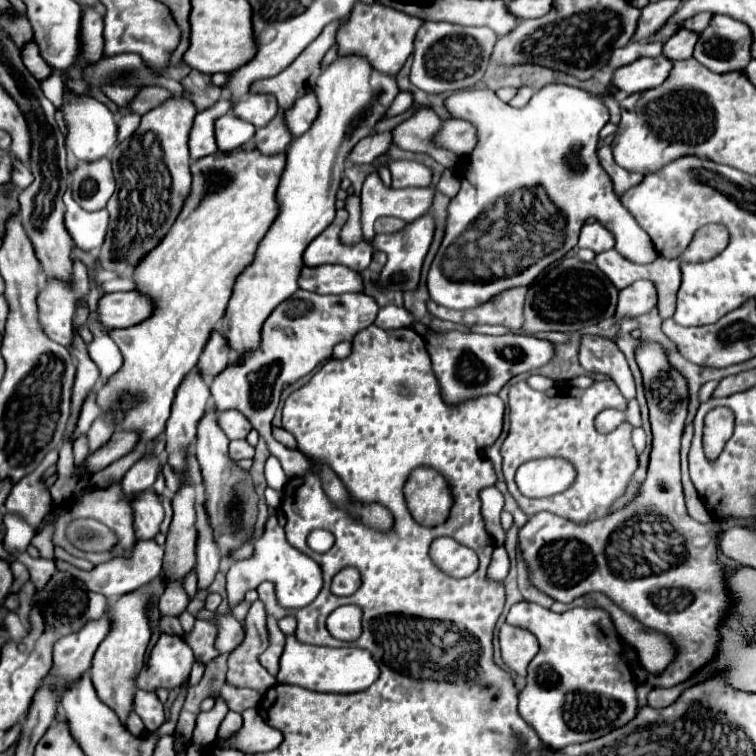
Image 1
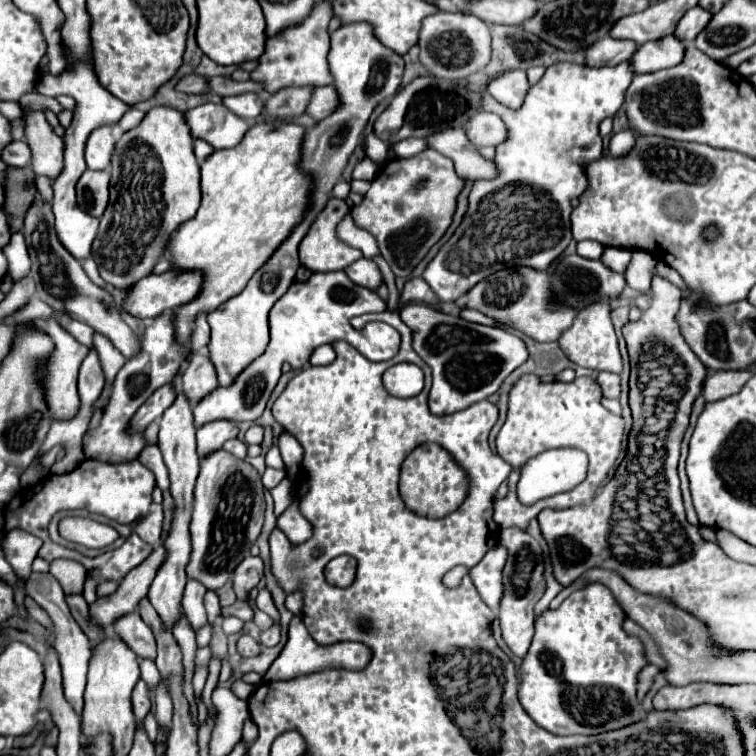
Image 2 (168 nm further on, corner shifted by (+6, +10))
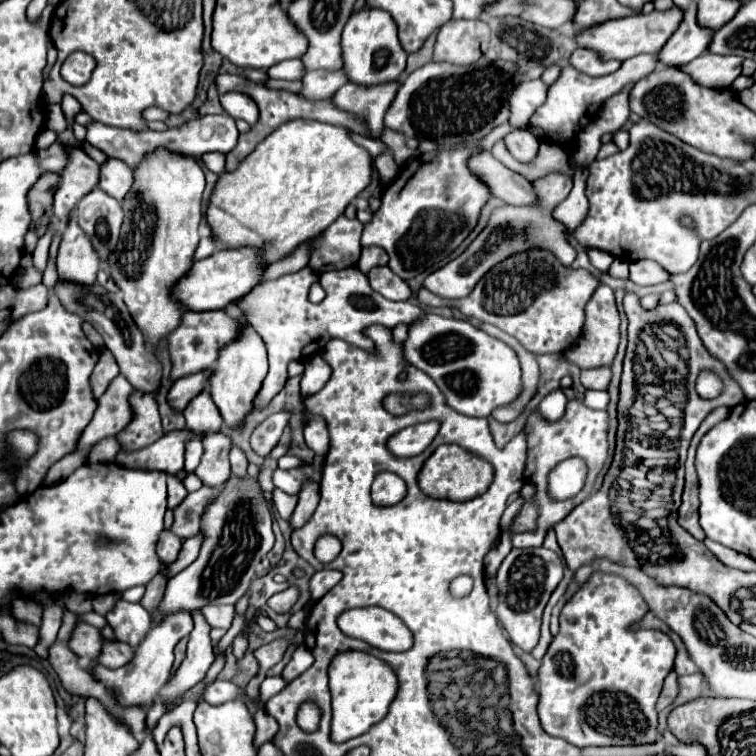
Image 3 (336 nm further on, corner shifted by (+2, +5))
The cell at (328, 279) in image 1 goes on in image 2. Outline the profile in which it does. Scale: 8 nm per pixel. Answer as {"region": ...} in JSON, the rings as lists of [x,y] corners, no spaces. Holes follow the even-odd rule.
{"region":[[[361,258],[361,260],[357,260],[353,266],[343,268],[343,272],[351,278],[351,282],[355,282],[355,284],[359,284],[359,286],[365,286],[365,288],[369,288],[369,290],[375,290],[375,288],[383,282],[377,264],[373,264],[373,262],[367,260],[367,258]]]}

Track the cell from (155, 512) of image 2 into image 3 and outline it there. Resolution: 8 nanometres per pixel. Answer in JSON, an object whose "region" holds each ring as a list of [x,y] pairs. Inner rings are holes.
{"region":[[[163,531],[157,543],[157,555],[163,565],[171,565],[177,559],[177,553],[181,551],[181,539],[175,537],[171,531]]]}

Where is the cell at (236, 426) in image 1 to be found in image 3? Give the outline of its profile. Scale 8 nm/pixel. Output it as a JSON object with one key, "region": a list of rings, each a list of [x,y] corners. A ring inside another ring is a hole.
{"region":[[[213,433],[207,435],[203,441],[205,453],[201,459],[201,465],[197,467],[197,477],[203,481],[203,485],[209,487],[223,487],[225,481],[229,481],[231,477],[231,469],[229,469],[229,447],[231,447],[231,439],[223,433]]]}

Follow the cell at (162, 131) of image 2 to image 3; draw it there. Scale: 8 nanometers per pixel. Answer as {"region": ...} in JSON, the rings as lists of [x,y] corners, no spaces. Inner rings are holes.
{"region":[[[157,149],[149,153],[149,157],[135,171],[133,187],[123,203],[125,223],[121,229],[119,245],[113,251],[113,257],[109,259],[107,273],[115,279],[115,283],[123,291],[125,305],[129,307],[135,325],[145,333],[147,347],[151,349],[155,349],[161,339],[165,339],[171,331],[177,329],[183,313],[187,311],[185,305],[181,307],[181,303],[175,301],[171,289],[193,267],[193,255],[199,245],[199,225],[203,217],[201,215],[203,189],[205,189],[205,175],[193,157],[181,157],[169,153],[167,149]]]}

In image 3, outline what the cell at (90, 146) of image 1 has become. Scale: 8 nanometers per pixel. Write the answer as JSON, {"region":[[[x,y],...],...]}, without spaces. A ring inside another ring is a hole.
{"region":[[[109,159],[105,165],[101,165],[99,189],[109,193],[109,197],[121,203],[125,199],[125,193],[129,193],[131,185],[133,185],[133,171],[127,165],[123,165],[123,161]]]}

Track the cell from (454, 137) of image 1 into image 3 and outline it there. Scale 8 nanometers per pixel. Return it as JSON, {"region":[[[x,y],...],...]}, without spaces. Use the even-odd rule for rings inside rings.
{"region":[[[511,131],[507,133],[505,137],[505,143],[507,143],[507,149],[511,151],[511,155],[521,161],[521,163],[529,163],[537,157],[537,151],[539,151],[539,139],[529,133],[529,131]]]}

